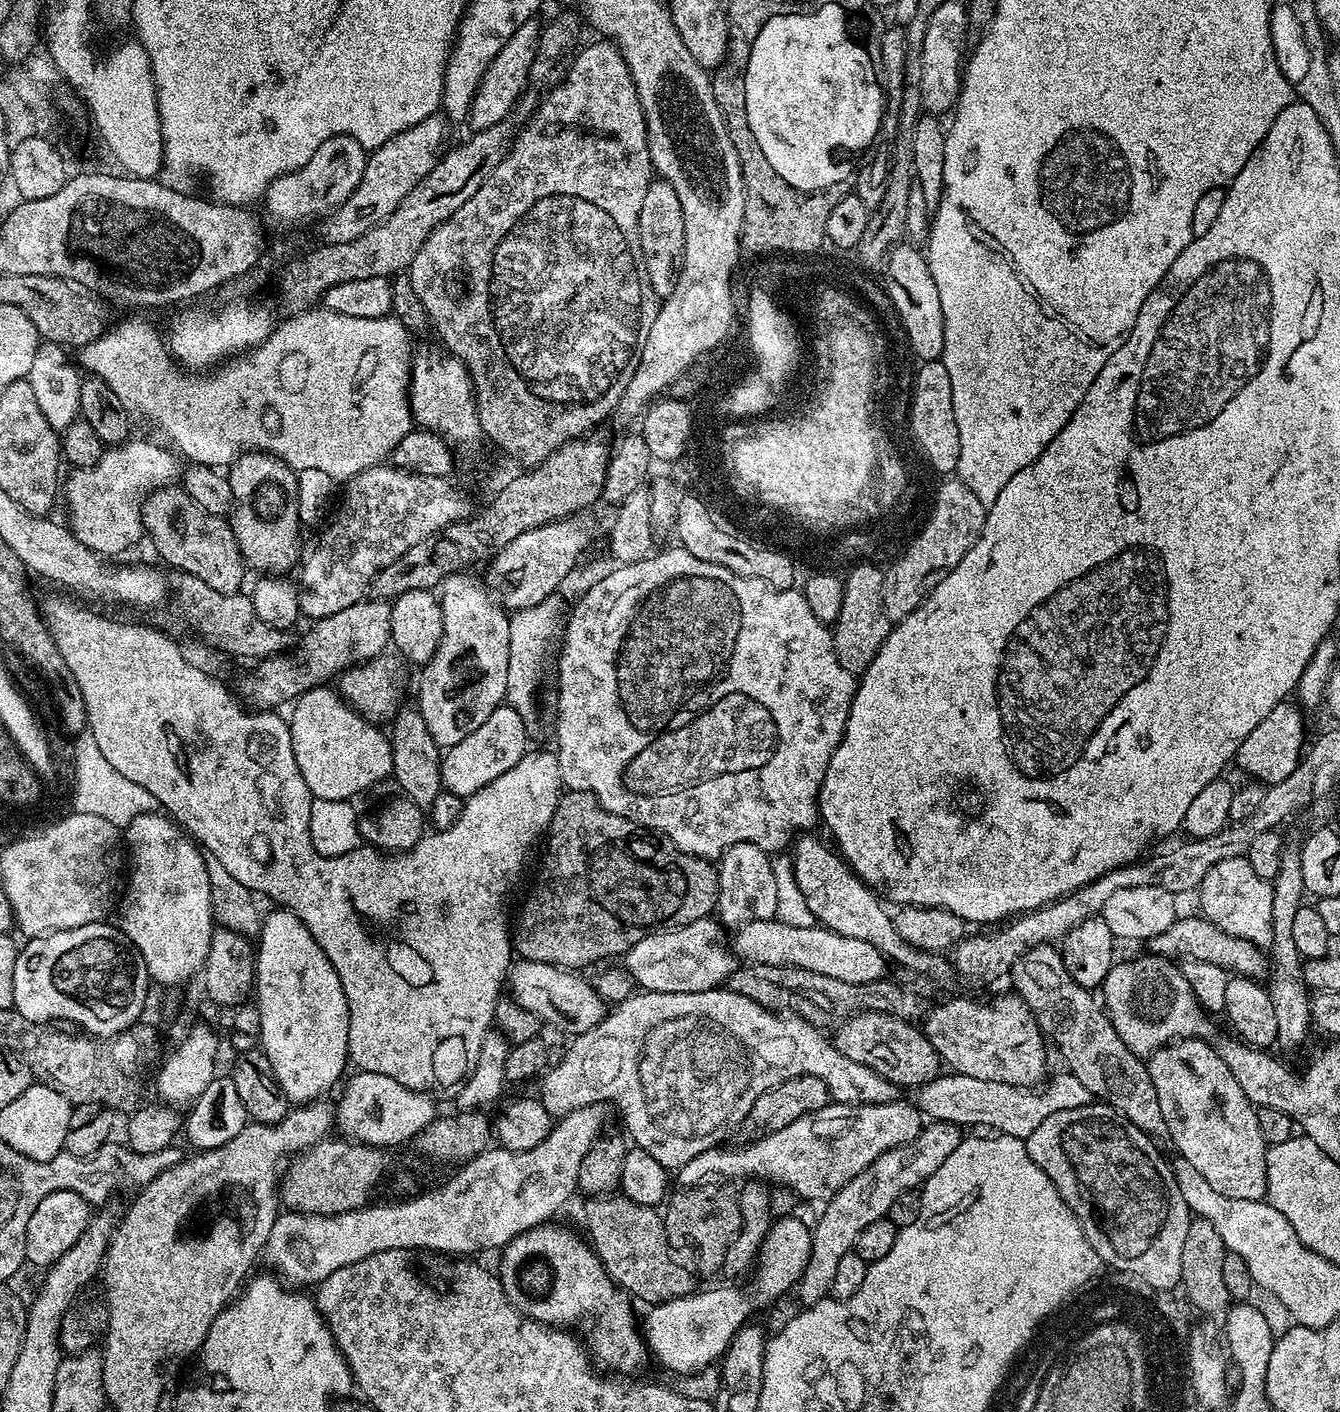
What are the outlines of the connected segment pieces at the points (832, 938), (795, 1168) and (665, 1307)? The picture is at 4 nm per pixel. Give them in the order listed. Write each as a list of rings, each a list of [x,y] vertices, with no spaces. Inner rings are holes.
[[[781,920],[751,921],[749,924],[741,924],[735,929],[736,937],[731,937],[730,948],[741,961],[749,964],[765,964],[766,966],[778,966],[779,968],[801,968],[802,970],[814,970],[814,974],[826,974],[826,978],[838,978],[838,982],[854,982],[865,984],[875,980],[885,979],[885,956],[878,954],[870,942],[862,942],[860,938],[846,938],[837,932],[831,932],[823,926],[810,928],[791,928]]]
[[[898,1098],[894,1102],[882,1102],[881,1104],[837,1104],[830,1102],[822,1110],[814,1110],[810,1114],[802,1114],[802,1118],[794,1118],[790,1126],[782,1126],[774,1134],[770,1134],[761,1140],[753,1140],[745,1143],[744,1148],[732,1148],[726,1152],[726,1148],[717,1146],[698,1154],[698,1158],[690,1158],[686,1166],[682,1166],[674,1176],[674,1180],[680,1183],[681,1189],[692,1188],[695,1184],[703,1184],[709,1178],[723,1178],[728,1180],[740,1180],[739,1182],[763,1182],[768,1186],[779,1186],[787,1189],[793,1196],[804,1200],[820,1200],[827,1202],[850,1178],[862,1174],[866,1166],[870,1166],[886,1150],[894,1150],[903,1144],[909,1144],[918,1135],[922,1127],[922,1113],[915,1103]]]
[[[791,1215],[777,1218],[768,1228],[767,1236],[760,1244],[760,1252],[757,1256],[751,1284],[748,1288],[740,1290],[736,1284],[722,1284],[720,1288],[712,1288],[709,1292],[703,1290],[692,1293],[689,1296],[680,1296],[677,1300],[667,1300],[664,1304],[658,1304],[647,1309],[648,1317],[642,1320],[642,1335],[646,1341],[646,1348],[649,1353],[656,1355],[656,1360],[664,1368],[690,1376],[705,1368],[715,1365],[727,1352],[729,1345],[737,1333],[749,1323],[752,1314],[788,1295],[795,1289],[802,1274],[805,1272],[806,1262],[809,1261],[810,1246],[812,1245],[811,1227],[805,1225],[798,1216]]]

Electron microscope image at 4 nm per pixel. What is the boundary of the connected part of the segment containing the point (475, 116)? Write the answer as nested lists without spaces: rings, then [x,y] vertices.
[[[533,18],[522,22],[522,26],[518,26],[518,30],[514,30],[510,42],[506,42],[506,46],[502,46],[502,50],[498,50],[494,62],[490,62],[490,66],[484,75],[484,81],[478,86],[478,90],[472,99],[470,121],[472,120],[473,125],[471,127],[473,129],[489,128],[498,122],[502,122],[519,104],[521,96],[529,87],[532,63],[540,45],[542,24],[541,21],[538,21],[539,19]]]

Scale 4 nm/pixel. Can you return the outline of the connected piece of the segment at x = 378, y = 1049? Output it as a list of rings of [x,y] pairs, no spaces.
[[[48,596],[45,600],[42,600],[42,615],[46,626],[50,630],[50,634],[54,638],[54,642],[58,646],[58,654],[62,654],[62,658],[66,658],[66,666],[70,666],[70,674],[74,674],[74,682],[78,682],[78,690],[82,690],[82,698],[86,702],[86,714],[88,715],[88,726],[87,731],[94,738],[94,742],[98,742],[98,750],[102,750],[102,755],[106,757],[106,762],[110,762],[110,766],[114,766],[114,770],[118,770],[118,774],[122,774],[122,778],[130,778],[130,782],[138,782],[138,786],[142,786],[142,790],[150,790],[150,794],[154,794],[157,805],[207,855],[211,858],[217,859],[218,862],[222,862],[222,865],[226,868],[227,873],[231,877],[236,878],[242,886],[246,886],[249,891],[253,894],[259,894],[261,892],[264,896],[269,896],[273,900],[273,905],[279,906],[281,909],[288,909],[294,915],[296,915],[301,922],[303,922],[313,936],[315,942],[318,942],[318,946],[325,951],[326,957],[330,960],[334,971],[338,974],[338,979],[342,982],[342,991],[346,996],[346,1005],[349,1006],[349,1044],[348,1044],[348,1060],[361,1072],[373,1072],[374,1074],[386,1074],[386,1078],[394,1078],[394,1082],[402,1082],[402,1086],[406,1086],[414,1092],[427,1092],[433,1097],[441,1098],[449,1092],[449,1094],[455,1093],[459,1088],[464,1085],[465,1080],[468,1079],[468,1075],[474,1070],[474,1062],[478,1062],[478,1050],[482,1050],[482,1038],[486,1033],[493,1027],[496,1018],[496,1004],[502,999],[502,993],[506,988],[506,981],[508,979],[508,973],[510,972],[514,963],[514,932],[510,927],[510,920],[508,924],[508,899],[512,896],[512,891],[516,888],[516,883],[520,880],[520,875],[524,872],[524,859],[528,856],[528,851],[536,844],[536,839],[543,837],[548,831],[548,824],[554,818],[554,810],[558,806],[562,795],[562,781],[560,779],[560,767],[558,766],[558,758],[556,757],[555,751],[548,750],[548,752],[535,752],[535,750],[529,750],[525,752],[523,758],[518,761],[513,768],[506,770],[506,774],[498,774],[498,778],[494,778],[494,782],[490,782],[490,786],[482,786],[482,790],[478,790],[474,795],[467,797],[464,800],[464,809],[462,814],[458,818],[458,822],[454,822],[448,828],[441,828],[439,830],[429,831],[427,834],[420,837],[420,840],[413,846],[408,852],[397,852],[395,854],[385,854],[371,846],[365,847],[364,860],[352,860],[356,858],[349,858],[348,856],[323,856],[318,854],[318,850],[314,850],[312,845],[312,839],[310,838],[310,830],[308,829],[308,823],[310,822],[310,806],[312,805],[313,797],[310,790],[306,786],[306,781],[302,778],[302,773],[298,768],[298,764],[294,758],[294,749],[291,745],[291,730],[289,728],[289,721],[283,716],[277,714],[272,710],[251,710],[247,712],[238,701],[232,697],[232,692],[223,684],[220,680],[211,680],[202,669],[196,664],[191,664],[190,661],[184,657],[184,652],[167,636],[164,632],[159,632],[156,628],[146,628],[142,624],[127,624],[124,620],[111,620],[108,616],[103,616],[100,612],[91,612],[88,608],[79,608],[72,600],[67,600],[64,596]]]

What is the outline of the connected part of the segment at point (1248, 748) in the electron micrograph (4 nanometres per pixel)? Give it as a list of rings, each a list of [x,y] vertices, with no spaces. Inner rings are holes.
[[[1292,702],[1274,706],[1274,710],[1270,710],[1270,714],[1266,714],[1266,718],[1262,718],[1262,722],[1258,722],[1254,731],[1246,734],[1246,738],[1238,746],[1235,767],[1240,767],[1248,778],[1265,786],[1290,778],[1290,774],[1294,774],[1300,764],[1301,755],[1306,748],[1303,715],[1305,713]]]

